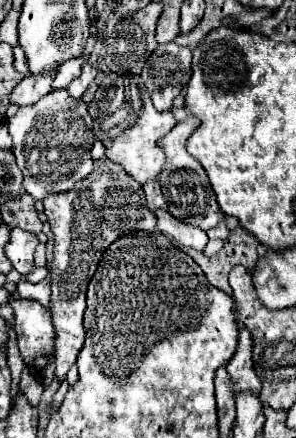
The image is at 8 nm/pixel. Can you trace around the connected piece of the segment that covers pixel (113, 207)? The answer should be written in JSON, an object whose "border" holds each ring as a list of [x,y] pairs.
{"border":[[[94,160],[94,169],[68,192],[48,194],[44,198],[44,214],[48,216],[54,236],[54,256],[50,264],[50,312],[56,326],[54,366],[56,378],[66,380],[68,368],[76,362],[84,346],[82,316],[86,310],[86,290],[98,268],[104,250],[118,238],[144,230],[156,232],[156,216],[148,210],[144,190],[134,182],[122,166],[106,160]]]}

